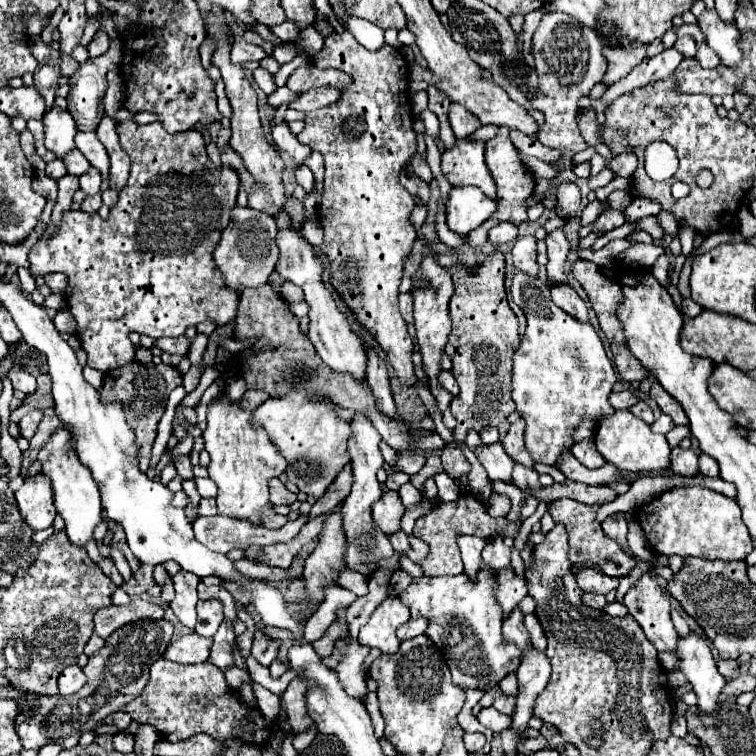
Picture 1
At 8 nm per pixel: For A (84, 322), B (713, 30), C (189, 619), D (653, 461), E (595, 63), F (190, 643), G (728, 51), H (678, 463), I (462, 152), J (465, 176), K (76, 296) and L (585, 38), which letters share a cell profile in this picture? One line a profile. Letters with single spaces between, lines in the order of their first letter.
A K
B G
C
D
E L
F
H
I J

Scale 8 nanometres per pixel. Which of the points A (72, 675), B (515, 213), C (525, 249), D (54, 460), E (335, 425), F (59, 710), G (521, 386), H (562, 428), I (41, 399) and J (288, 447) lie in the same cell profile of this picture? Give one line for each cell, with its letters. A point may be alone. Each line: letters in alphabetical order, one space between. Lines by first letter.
A
B
C
D
E J
F
G H
I

